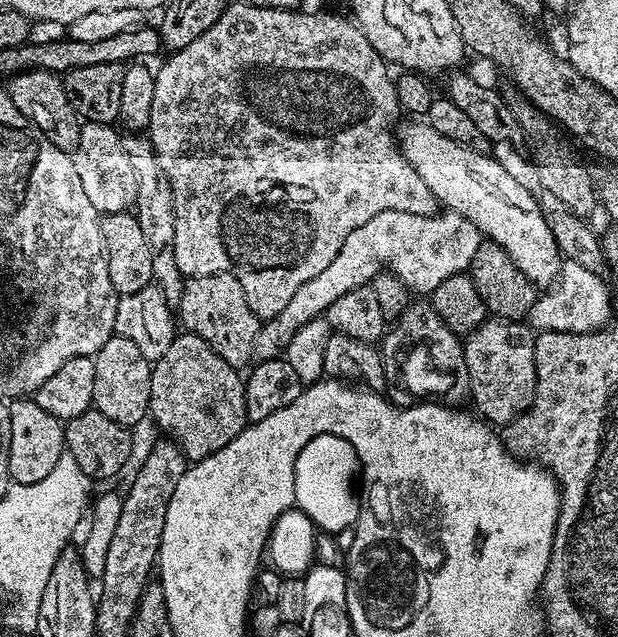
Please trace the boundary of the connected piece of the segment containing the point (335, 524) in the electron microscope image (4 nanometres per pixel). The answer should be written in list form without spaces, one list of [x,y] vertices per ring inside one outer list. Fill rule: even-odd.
[[[316,432],[312,440],[300,444],[300,452],[292,455],[290,463],[293,464],[295,507],[308,515],[317,529],[337,534],[355,525],[362,507],[359,495],[354,492],[354,478],[360,472],[360,448],[348,436]]]

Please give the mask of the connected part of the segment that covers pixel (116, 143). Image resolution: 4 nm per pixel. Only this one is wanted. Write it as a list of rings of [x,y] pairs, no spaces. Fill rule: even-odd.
[[[85,123],[80,129],[80,137],[72,156],[74,170],[78,170],[78,179],[82,182],[82,190],[86,190],[86,198],[90,198],[90,206],[94,206],[101,214],[129,211],[135,205],[138,194],[134,166],[130,166],[125,141],[120,141],[116,130],[110,124]]]

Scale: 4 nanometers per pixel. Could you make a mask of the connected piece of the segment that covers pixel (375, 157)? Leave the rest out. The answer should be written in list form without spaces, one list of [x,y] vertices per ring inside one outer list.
[[[236,2],[229,3],[228,7],[224,9],[224,12],[218,18],[218,22],[214,22],[214,26],[210,26],[210,30],[206,30],[206,34],[201,34],[199,38],[194,38],[194,42],[190,42],[190,46],[171,53],[167,57],[168,61],[160,69],[158,67],[155,69],[154,106],[150,106],[150,122],[146,129],[146,138],[150,141],[152,149],[156,152],[158,162],[170,182],[170,190],[174,198],[174,210],[176,211],[174,258],[183,261],[186,256],[184,248],[208,248],[210,255],[221,256],[229,264],[225,265],[230,269],[232,275],[238,278],[238,282],[242,282],[242,290],[246,294],[246,302],[250,302],[250,310],[254,310],[254,314],[262,322],[277,316],[289,304],[290,298],[294,298],[294,294],[298,294],[300,287],[306,286],[306,282],[310,282],[310,278],[314,278],[314,274],[322,274],[322,270],[326,270],[326,266],[330,266],[330,261],[338,255],[338,250],[342,250],[342,242],[346,242],[346,238],[350,234],[354,234],[354,230],[358,230],[358,226],[363,226],[370,218],[374,218],[374,214],[405,212],[406,214],[434,216],[438,212],[438,202],[434,198],[434,194],[430,194],[430,186],[426,186],[426,182],[422,182],[422,178],[418,178],[418,174],[409,166],[408,159],[404,157],[403,151],[399,147],[394,146],[394,132],[391,132],[392,123],[399,116],[402,116],[402,109],[398,103],[398,94],[396,93],[393,77],[391,75],[388,77],[389,65],[386,63],[384,57],[377,54],[374,46],[370,46],[370,42],[364,36],[364,31],[353,23],[347,15],[344,17],[335,16],[332,12],[300,11],[289,10],[283,12],[282,10],[262,10],[258,6],[250,6],[247,2],[240,2],[240,4],[236,4]]]

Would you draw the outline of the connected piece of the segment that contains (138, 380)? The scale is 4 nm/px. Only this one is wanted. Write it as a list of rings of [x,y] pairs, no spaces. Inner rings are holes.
[[[113,334],[98,350],[94,357],[94,398],[92,399],[95,411],[106,414],[110,422],[118,422],[125,426],[133,426],[140,419],[149,415],[150,378],[152,377],[152,364],[130,342],[130,338],[122,338]]]

